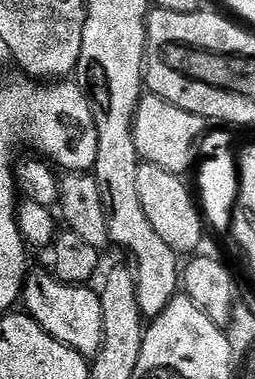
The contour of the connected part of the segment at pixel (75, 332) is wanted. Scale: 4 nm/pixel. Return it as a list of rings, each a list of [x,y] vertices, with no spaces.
[[[33,270],[25,277],[24,304],[24,311],[60,344],[67,345],[71,350],[75,350],[86,358],[95,358],[103,350],[105,342],[103,306],[100,295],[92,287],[65,284],[52,271]]]

